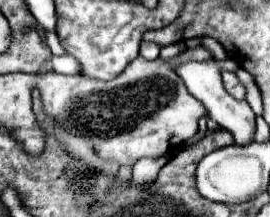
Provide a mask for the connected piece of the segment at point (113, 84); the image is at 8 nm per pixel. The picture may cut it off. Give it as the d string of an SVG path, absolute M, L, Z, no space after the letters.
M199 46L185 50L171 62L145 60L137 56L117 78L93 80L81 74L63 76L57 72L45 72L37 76L37 88L41 90L43 110L69 134L81 136L93 142L95 152L103 160L117 162L119 166L133 166L139 158L165 156L175 146L193 138L199 130L199 118L205 108L197 98L189 94L183 80L173 72L179 60L209 60L211 54Z

